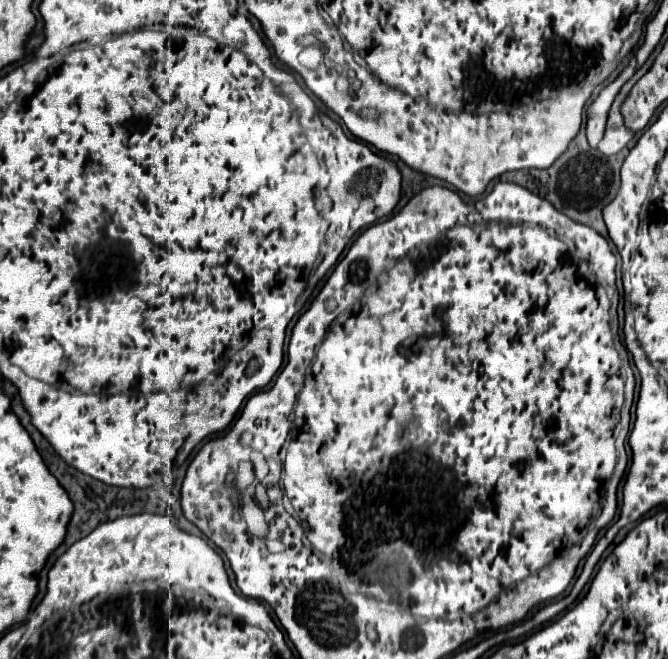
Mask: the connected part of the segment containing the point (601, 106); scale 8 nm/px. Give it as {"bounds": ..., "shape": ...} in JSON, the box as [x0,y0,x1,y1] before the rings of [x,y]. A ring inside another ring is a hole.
{"bounds":[587,60,633,148],"shape":[[[633,60],[629,62],[629,66],[617,76],[615,82],[611,82],[607,88],[601,90],[601,94],[597,96],[597,100],[589,106],[587,110],[587,140],[589,144],[595,148],[601,140],[601,136],[605,134],[605,118],[609,116],[609,108],[617,96],[617,92],[621,90],[621,86],[633,76]]]}

